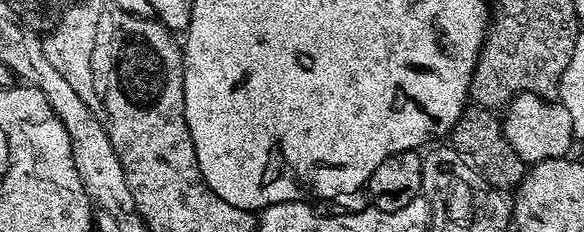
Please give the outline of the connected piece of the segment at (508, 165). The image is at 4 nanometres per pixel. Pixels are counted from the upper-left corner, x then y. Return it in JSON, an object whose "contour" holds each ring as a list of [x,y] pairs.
{"contour":[[[466,105],[460,120],[453,125],[451,145],[455,152],[459,152],[463,164],[475,168],[475,172],[479,172],[479,176],[483,176],[487,184],[491,184],[499,191],[516,191],[517,186],[525,178],[527,163],[519,157],[515,148],[511,148],[511,144],[507,144],[502,119],[484,106]]]}

